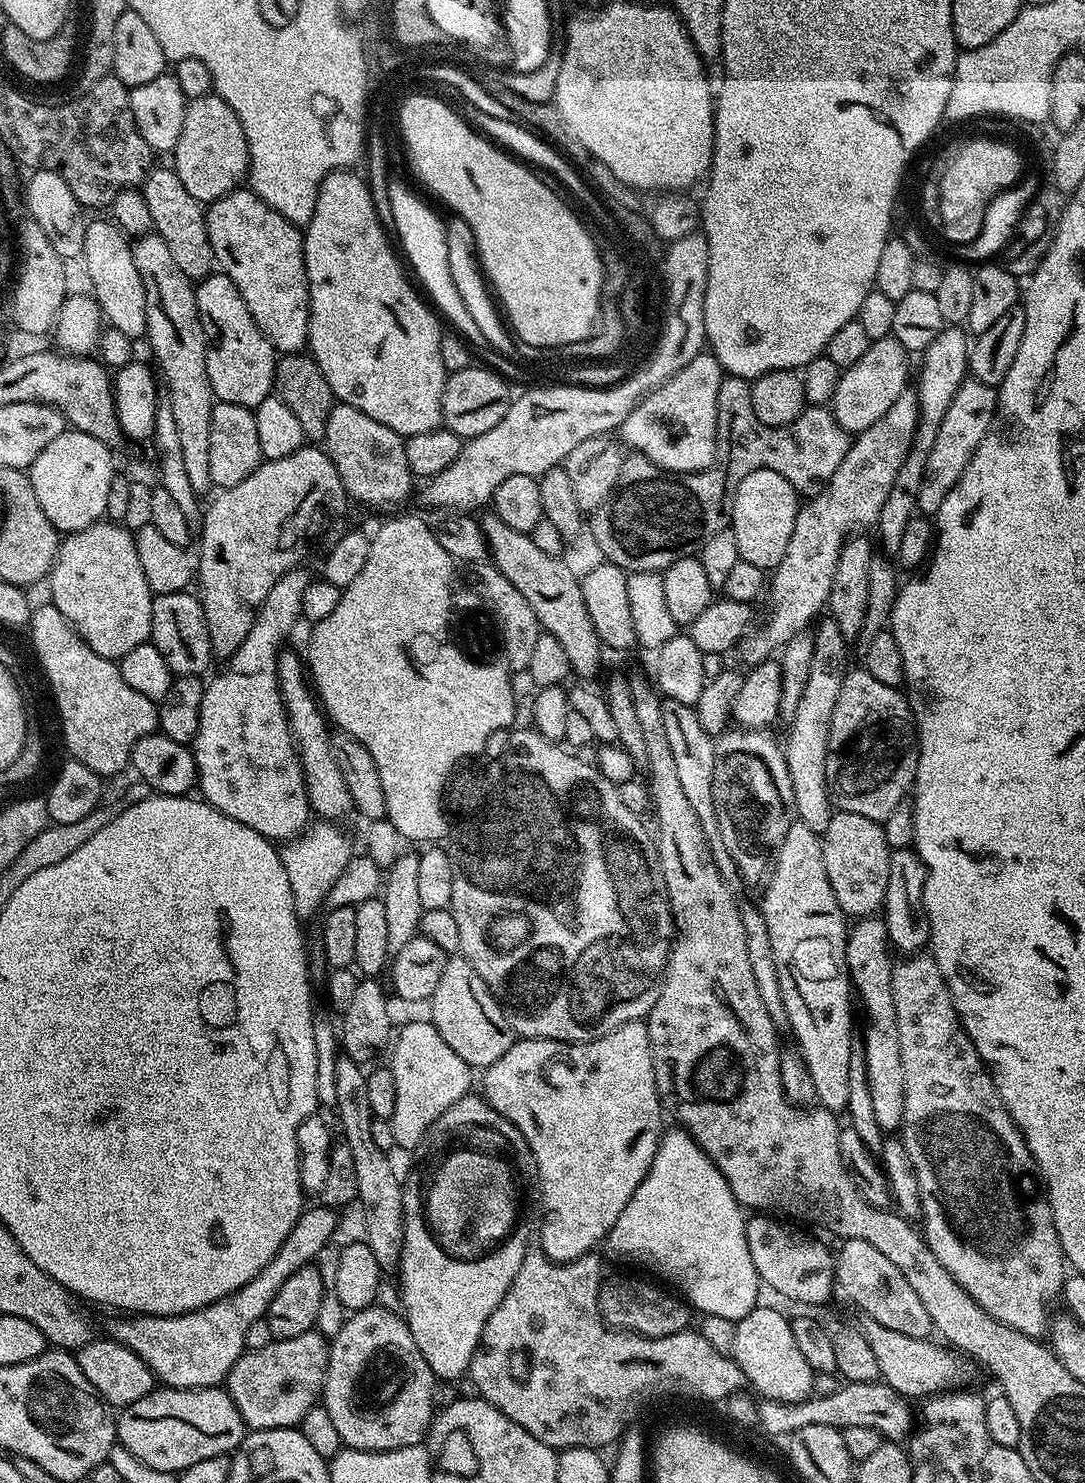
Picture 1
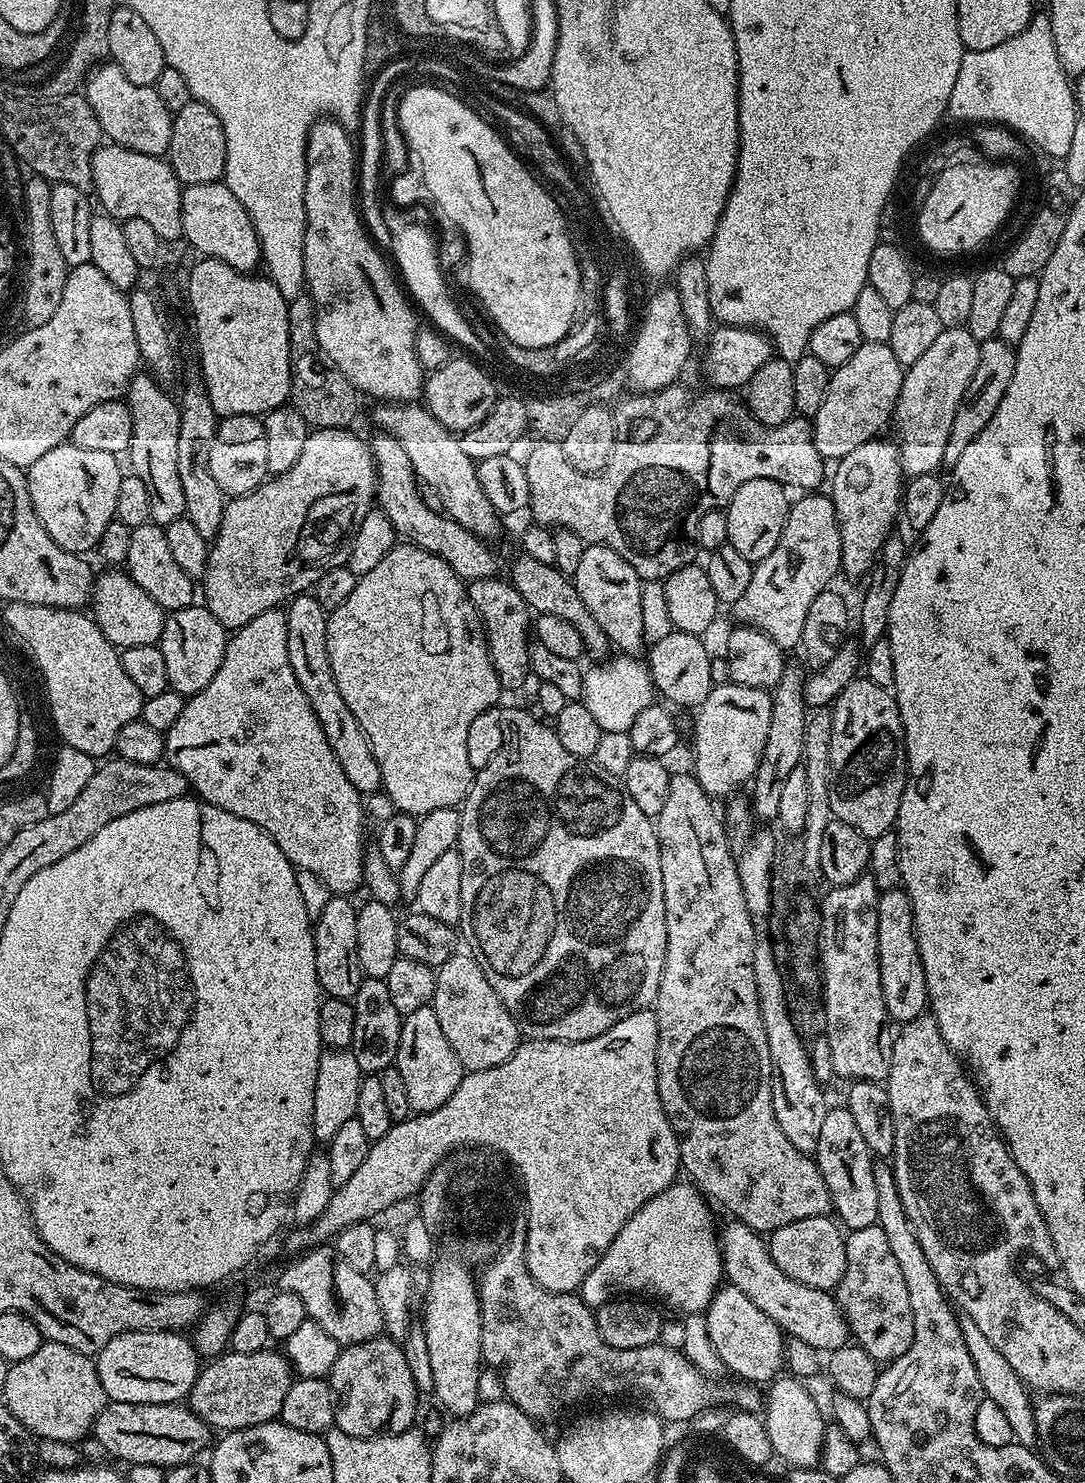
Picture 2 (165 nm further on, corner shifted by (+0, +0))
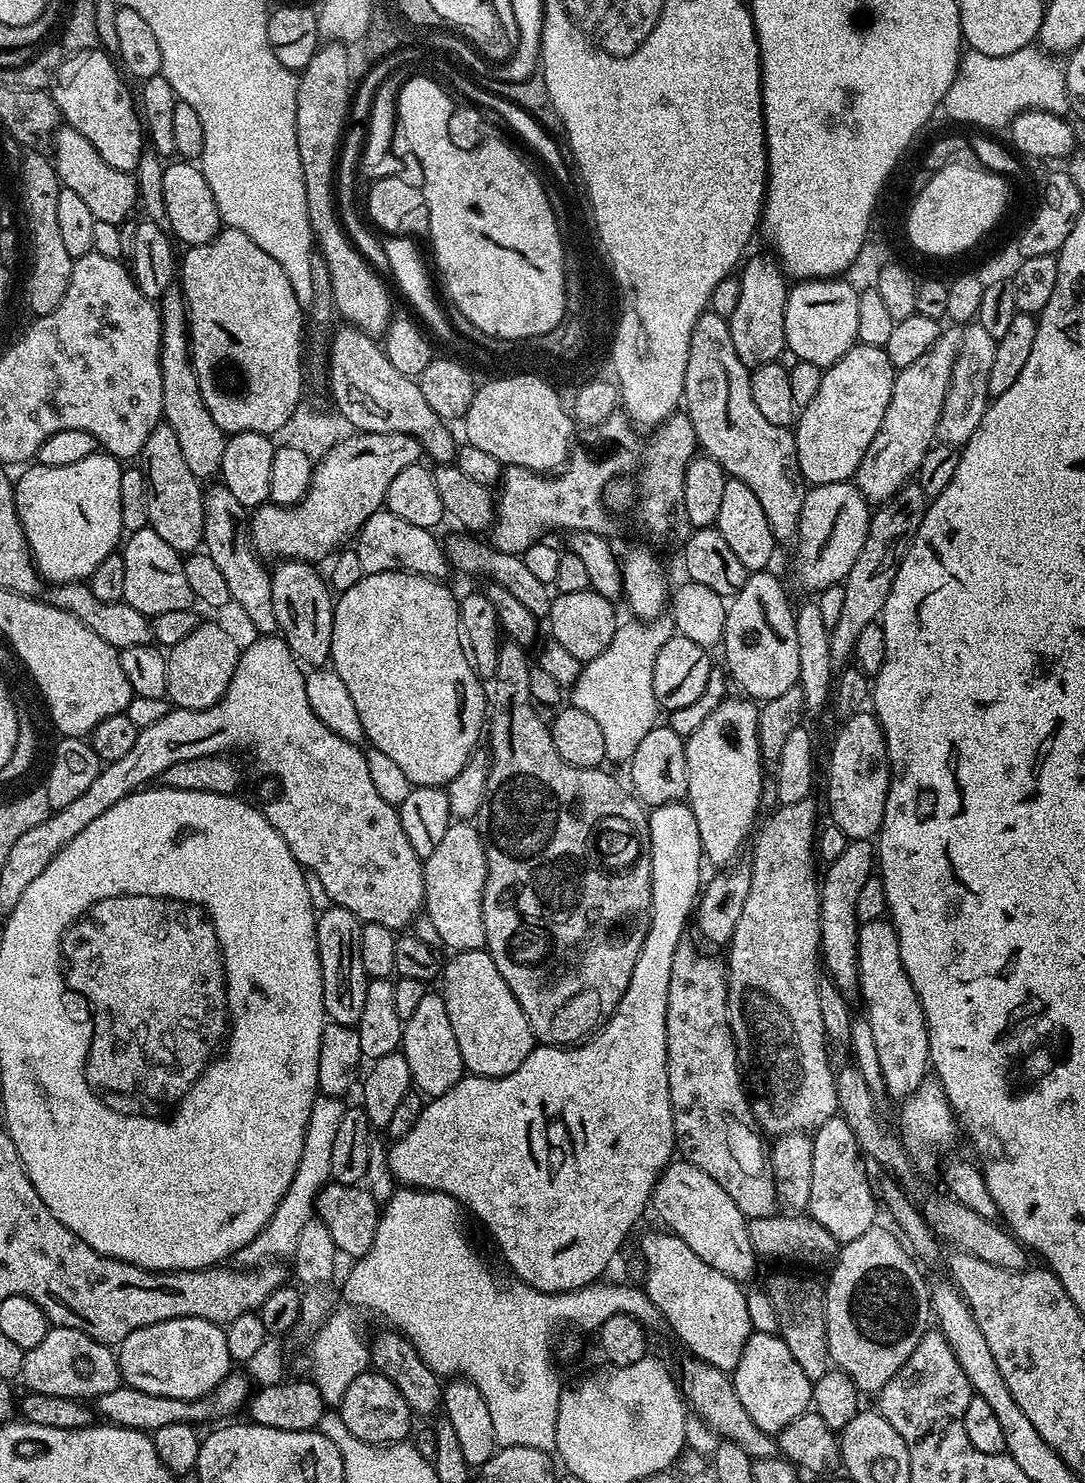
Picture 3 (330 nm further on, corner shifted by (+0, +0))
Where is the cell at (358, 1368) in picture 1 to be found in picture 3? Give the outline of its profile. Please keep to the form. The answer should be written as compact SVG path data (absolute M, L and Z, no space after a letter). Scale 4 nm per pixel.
M369 1370L358 1374L350 1386L346 1386L344 1395L339 1397L340 1420L344 1423L343 1431L351 1436L353 1440L361 1440L370 1446L376 1444L396 1444L404 1440L413 1431L412 1420L414 1413L408 1407L402 1394L382 1373Z

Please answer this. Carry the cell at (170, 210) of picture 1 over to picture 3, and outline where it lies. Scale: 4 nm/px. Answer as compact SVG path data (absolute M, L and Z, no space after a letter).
M67 126L56 129L50 148L51 151L56 151L54 163L61 185L80 195L86 201L90 214L94 214L98 222L123 225L124 219L131 214L132 208L134 212L138 204L135 175L131 172L114 170L110 162L102 162L102 154L98 154L98 150L90 146L88 139L82 138L78 130Z

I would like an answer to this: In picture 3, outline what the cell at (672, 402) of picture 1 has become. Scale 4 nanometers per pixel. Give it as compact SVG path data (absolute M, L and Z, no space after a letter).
M771 255L751 256L743 261L739 269L738 302L732 315L727 317L730 338L734 338L734 350L738 350L738 358L742 358L750 370L758 364L776 362L786 347L786 302L790 287L783 267Z

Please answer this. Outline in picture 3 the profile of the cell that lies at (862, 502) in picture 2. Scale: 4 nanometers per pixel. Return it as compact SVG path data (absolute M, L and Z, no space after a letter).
M956 326L945 327L934 346L930 346L922 358L897 371L894 390L890 394L890 406L886 406L886 414L882 414L882 426L878 426L874 442L866 446L866 454L862 454L862 462L854 477L856 488L865 500L886 501L917 475L923 456L936 440L940 410L948 393L950 374L960 353L961 343L961 329Z

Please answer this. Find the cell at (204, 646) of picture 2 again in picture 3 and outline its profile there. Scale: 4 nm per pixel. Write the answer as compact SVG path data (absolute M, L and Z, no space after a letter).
M197 623L196 629L182 642L171 645L167 649L168 657L168 695L167 699L175 707L185 708L191 712L201 712L220 702L230 686L230 678L234 678L234 670L238 666L238 658L242 651L241 645L236 645L236 640L220 624Z

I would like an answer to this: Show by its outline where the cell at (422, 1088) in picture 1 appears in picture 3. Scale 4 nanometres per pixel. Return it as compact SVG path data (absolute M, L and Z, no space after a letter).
M425 991L422 1003L414 1009L414 1014L404 1021L404 1039L402 1051L406 1066L410 1066L412 1083L425 1097L431 1098L446 1094L465 1075L462 1054L458 1054L458 1042L454 1039L454 1029L446 1015L446 1002L439 991Z

